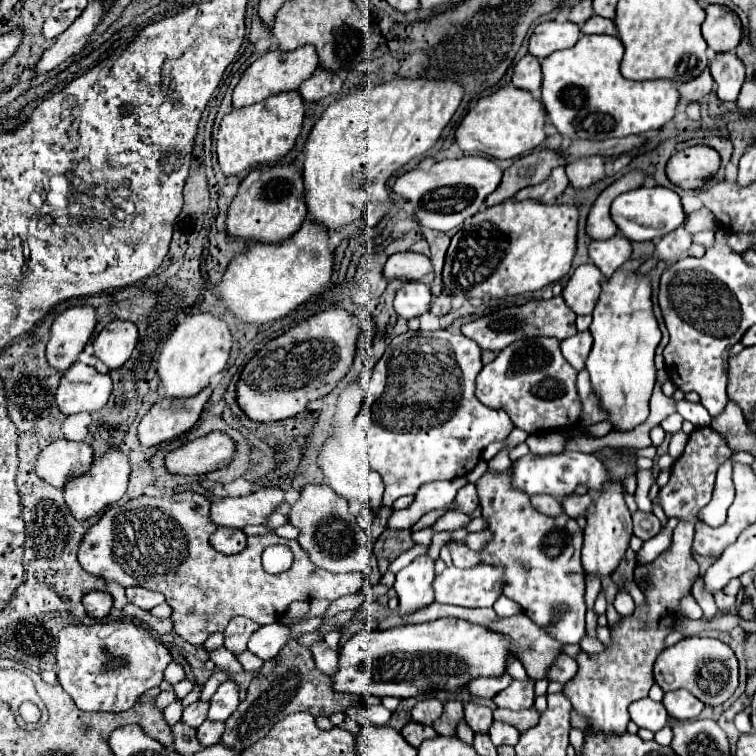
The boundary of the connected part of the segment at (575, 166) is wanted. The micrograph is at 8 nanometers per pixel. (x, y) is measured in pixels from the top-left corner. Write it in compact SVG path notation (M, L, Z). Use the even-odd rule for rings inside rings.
M586 156L566 164L568 180L574 188L586 188L604 178L604 158L600 156Z

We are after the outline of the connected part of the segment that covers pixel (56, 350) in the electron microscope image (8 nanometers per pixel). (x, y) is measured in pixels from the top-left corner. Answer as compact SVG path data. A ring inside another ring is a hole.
M92 306L68 308L52 324L50 338L46 344L48 364L64 374L84 350L96 326L96 316Z

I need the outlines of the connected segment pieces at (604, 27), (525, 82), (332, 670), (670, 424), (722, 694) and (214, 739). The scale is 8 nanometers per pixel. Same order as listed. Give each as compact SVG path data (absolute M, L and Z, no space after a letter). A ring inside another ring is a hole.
M592 16L588 22L582 24L582 34L610 34L610 36L618 36L616 24L608 18L600 18L600 16Z
M526 54L524 58L518 60L518 64L514 66L514 74L512 74L512 84L524 90L538 90L542 86L542 68L540 68L540 60L534 58L532 54Z
M324 642L320 644L314 644L312 646L312 654L314 654L314 662L316 662L316 668L328 676L336 674L336 666L338 666L338 652L330 650Z
M670 414L666 420L660 422L660 426L670 434L670 432L676 432L676 430L682 428L682 420L684 418L680 418L680 414Z
M690 636L660 652L654 664L654 680L664 692L686 688L704 704L718 706L726 702L738 686L738 662L734 652L724 642L716 638Z
M206 720L200 730L196 730L196 738L202 746L214 746L220 742L220 736L224 732L224 722L210 722Z

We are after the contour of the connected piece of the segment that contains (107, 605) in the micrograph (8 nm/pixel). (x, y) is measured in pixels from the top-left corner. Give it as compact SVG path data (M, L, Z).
M88 592L84 598L82 598L82 604L86 608L86 614L90 618L96 618L96 620L102 620L110 614L112 610L112 596L106 594L106 592Z

